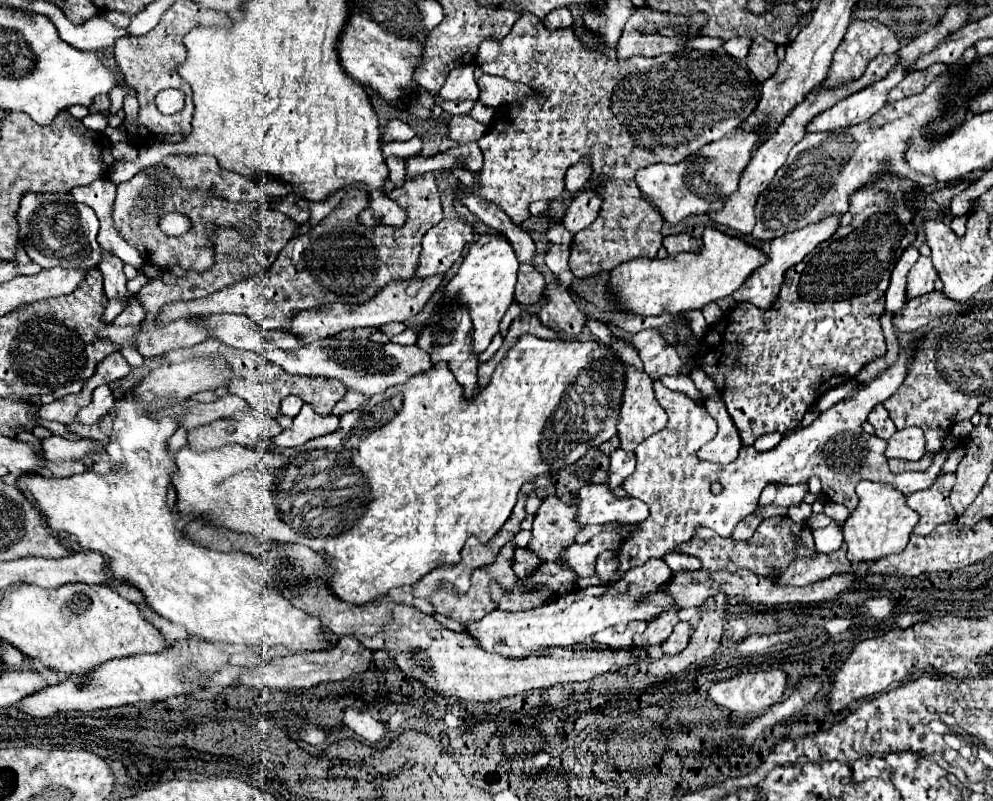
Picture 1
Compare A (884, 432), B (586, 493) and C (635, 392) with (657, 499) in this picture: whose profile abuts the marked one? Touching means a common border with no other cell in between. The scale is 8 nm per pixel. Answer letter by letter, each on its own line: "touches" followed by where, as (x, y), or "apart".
A: touches (872, 409)
B: touches (644, 504)
C: touches (665, 413)

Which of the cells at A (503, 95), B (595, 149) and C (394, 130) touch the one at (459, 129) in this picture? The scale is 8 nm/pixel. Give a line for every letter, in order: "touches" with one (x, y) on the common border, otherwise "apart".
A: apart
B: touches (483, 134)
C: apart

